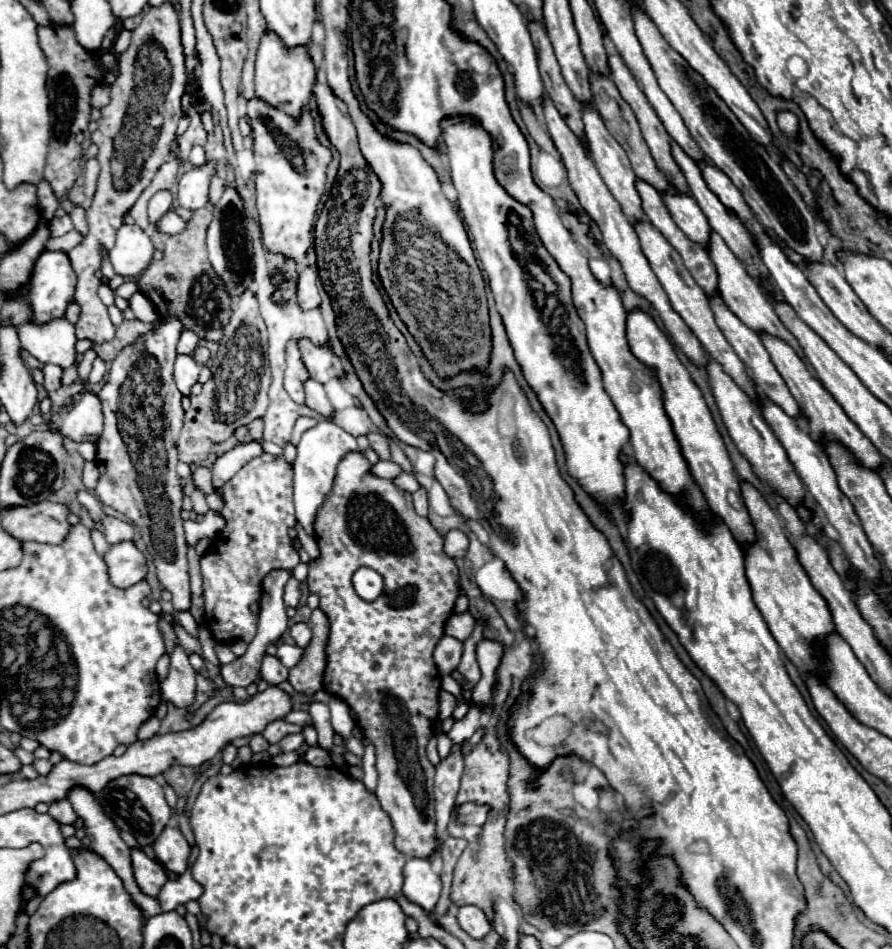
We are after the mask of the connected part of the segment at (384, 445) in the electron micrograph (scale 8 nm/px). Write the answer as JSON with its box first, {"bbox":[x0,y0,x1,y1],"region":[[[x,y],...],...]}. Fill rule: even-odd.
{"bbox":[368,432,390,460],"region":[[[370,432],[368,434],[370,446],[380,454],[382,460],[390,460],[390,446],[388,446],[388,438],[382,432]]]}

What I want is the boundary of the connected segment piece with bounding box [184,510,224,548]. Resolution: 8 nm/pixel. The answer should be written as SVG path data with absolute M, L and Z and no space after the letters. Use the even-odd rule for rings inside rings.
M208 510L202 518L202 522L194 522L194 520L186 520L184 522L184 532L186 532L186 542L188 546L196 548L196 544L200 540L208 540L208 538L214 538L220 528L224 526L224 518L218 514L218 512L212 512Z

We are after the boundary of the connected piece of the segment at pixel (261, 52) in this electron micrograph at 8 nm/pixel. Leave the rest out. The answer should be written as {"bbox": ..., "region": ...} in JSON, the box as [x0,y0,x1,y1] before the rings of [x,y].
{"bbox":[256,30,316,118],"region":[[[266,30],[260,40],[256,58],[256,96],[264,98],[266,102],[284,110],[286,114],[300,118],[302,108],[308,104],[312,96],[314,82],[316,82],[316,68],[308,54],[308,46],[286,48],[286,44],[282,44],[282,40],[274,36],[274,32]]]}

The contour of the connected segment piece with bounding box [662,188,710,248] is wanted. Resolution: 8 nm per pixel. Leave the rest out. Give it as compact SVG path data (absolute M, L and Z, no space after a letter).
M674 188L674 196L662 196L668 212L672 214L674 222L678 224L678 228L694 242L702 244L706 248L708 244L708 236L710 236L710 224L706 220L706 216L702 214L702 210L698 208L696 200L690 194L680 192L678 188Z

